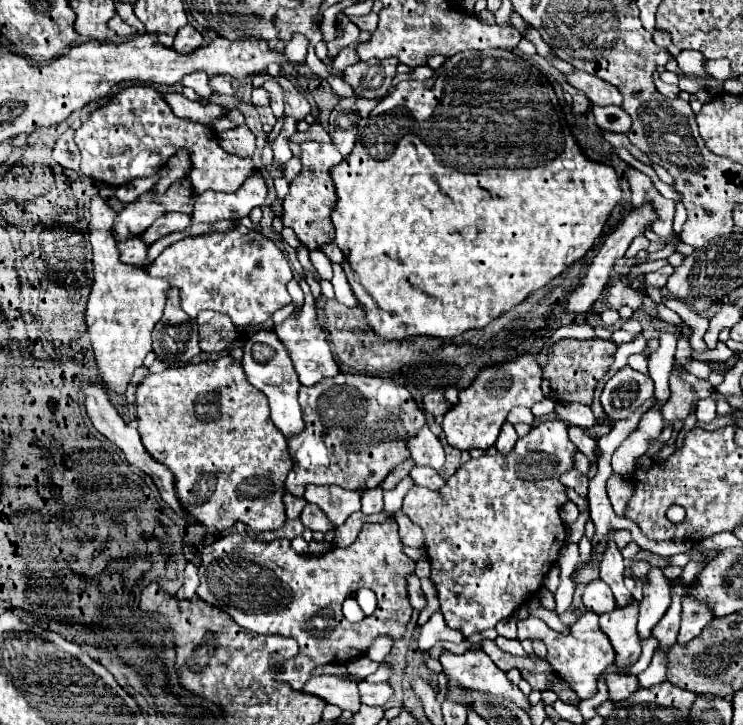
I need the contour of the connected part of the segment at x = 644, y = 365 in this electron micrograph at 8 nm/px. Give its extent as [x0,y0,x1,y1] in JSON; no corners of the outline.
[628,354,648,376]

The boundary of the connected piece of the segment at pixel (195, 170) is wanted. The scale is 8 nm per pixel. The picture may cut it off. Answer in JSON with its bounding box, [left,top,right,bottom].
[74,86,254,194]

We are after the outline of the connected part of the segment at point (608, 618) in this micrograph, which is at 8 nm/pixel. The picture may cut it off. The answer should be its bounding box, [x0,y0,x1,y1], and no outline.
[600,602,640,674]

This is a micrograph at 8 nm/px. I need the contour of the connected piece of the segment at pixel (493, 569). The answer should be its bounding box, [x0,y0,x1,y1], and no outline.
[402,420,576,636]

